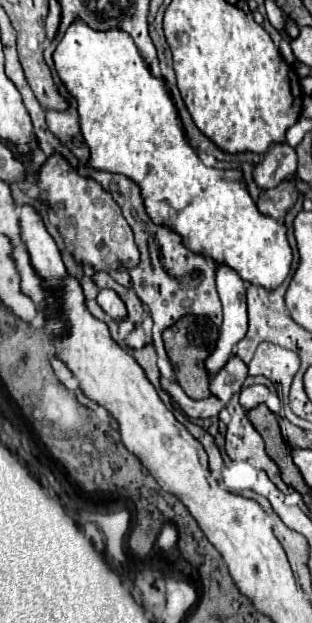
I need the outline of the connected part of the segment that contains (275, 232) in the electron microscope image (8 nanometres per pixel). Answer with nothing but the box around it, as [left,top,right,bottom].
[54,20,292,290]

